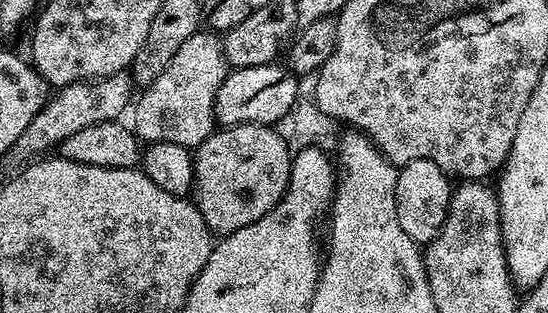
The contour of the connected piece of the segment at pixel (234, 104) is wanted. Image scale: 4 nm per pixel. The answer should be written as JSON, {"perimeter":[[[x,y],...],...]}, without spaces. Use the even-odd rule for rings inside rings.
{"perimeter":[[[269,64],[241,70],[232,68],[222,80],[222,88],[218,88],[218,96],[214,100],[216,121],[224,128],[242,124],[275,127],[276,122],[294,108],[300,95],[301,83],[287,65]]]}

